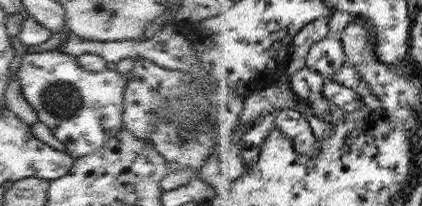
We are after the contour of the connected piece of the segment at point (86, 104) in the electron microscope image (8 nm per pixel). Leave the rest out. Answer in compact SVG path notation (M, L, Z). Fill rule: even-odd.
M58 49L28 52L20 64L16 76L24 98L35 110L38 121L49 127L49 131L53 133L55 139L59 139L65 145L66 152L71 154L74 159L95 153L124 129L122 115L126 77L117 70L109 68L105 68L100 72L85 70L79 65L75 56L61 52Z

